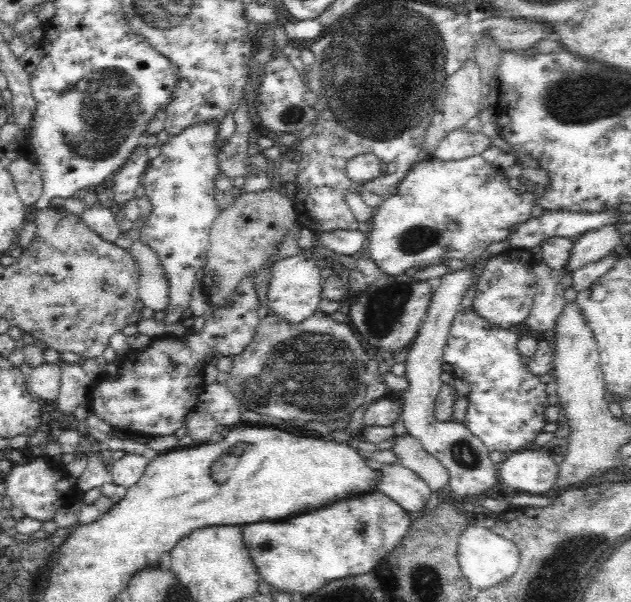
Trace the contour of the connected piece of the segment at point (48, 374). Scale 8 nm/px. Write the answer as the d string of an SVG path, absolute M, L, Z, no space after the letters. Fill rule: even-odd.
M44 362L32 369L27 383L29 392L35 397L55 401L61 386L61 370L57 364Z

